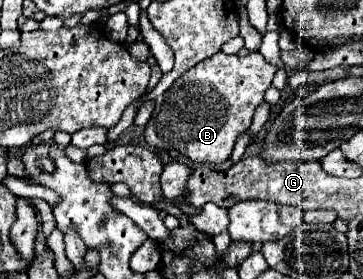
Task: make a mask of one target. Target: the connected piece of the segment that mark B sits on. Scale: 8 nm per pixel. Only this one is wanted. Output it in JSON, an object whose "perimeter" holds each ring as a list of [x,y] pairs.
{"perimeter":[[[217,52],[199,62],[155,100],[153,116],[143,132],[147,146],[177,150],[201,164],[225,162],[233,152],[235,138],[251,126],[253,112],[271,86],[275,70],[259,52],[249,52],[243,58]]]}

